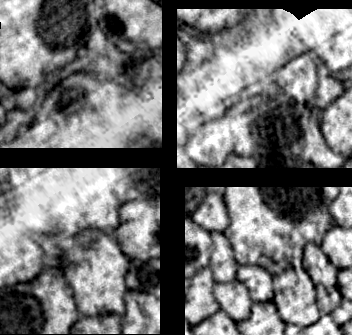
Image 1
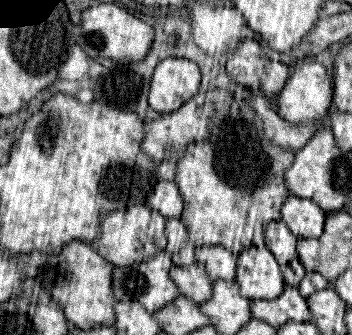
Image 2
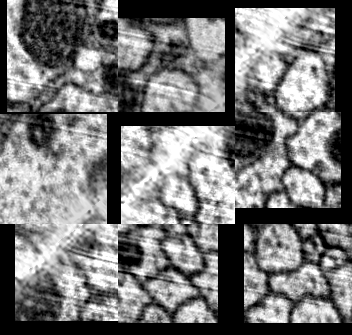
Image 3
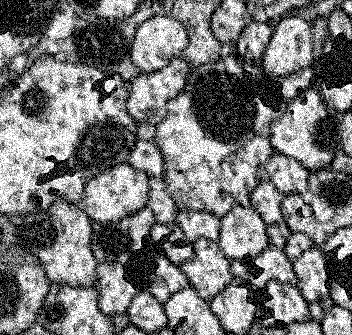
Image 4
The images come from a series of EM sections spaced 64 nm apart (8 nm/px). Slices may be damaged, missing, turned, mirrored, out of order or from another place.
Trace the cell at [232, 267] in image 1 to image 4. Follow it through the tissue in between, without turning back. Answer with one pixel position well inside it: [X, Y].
[161, 203]

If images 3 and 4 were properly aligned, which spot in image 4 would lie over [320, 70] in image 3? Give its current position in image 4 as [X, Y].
[307, 33]

